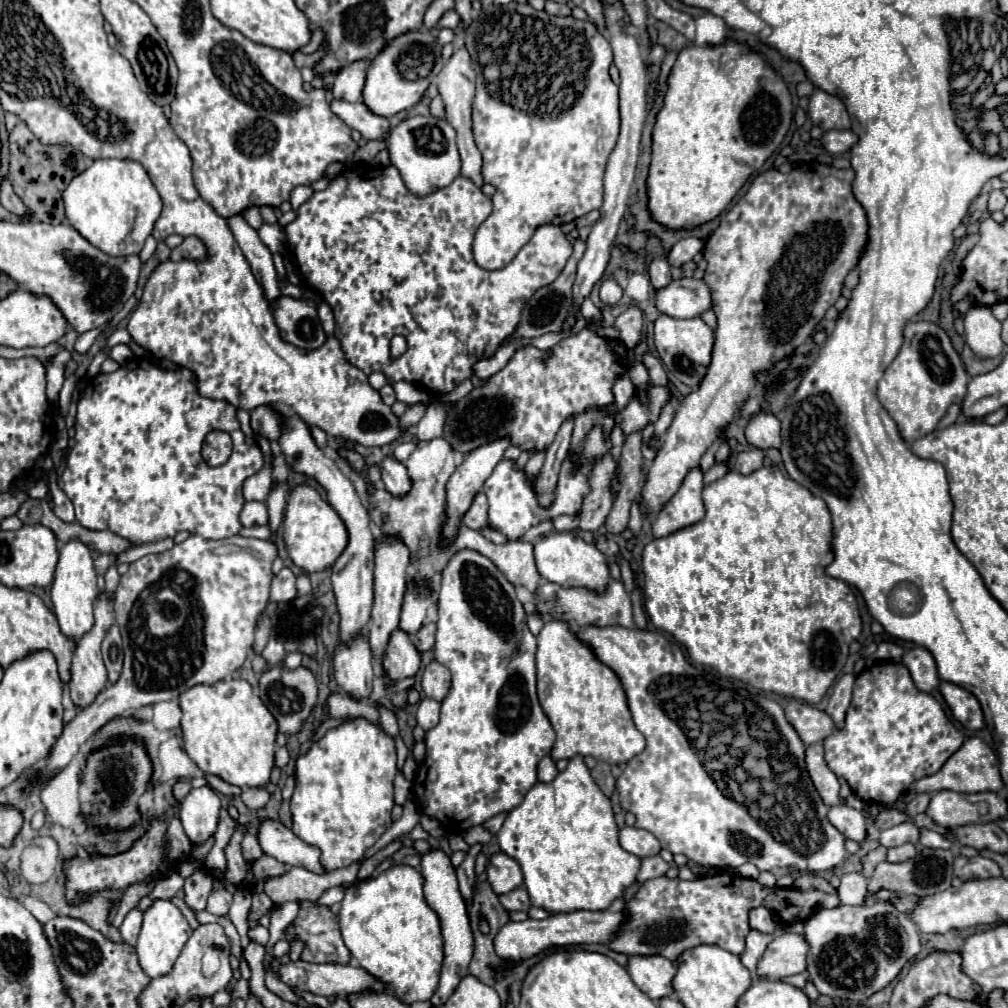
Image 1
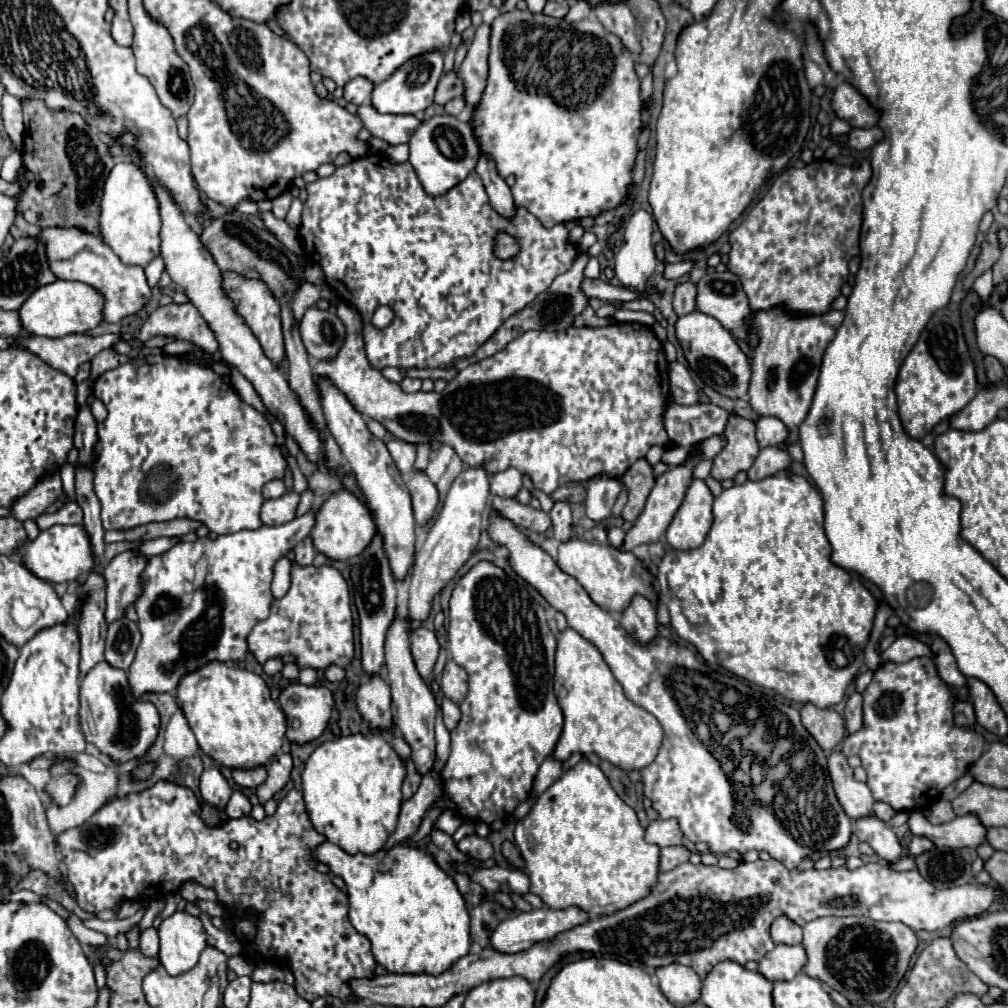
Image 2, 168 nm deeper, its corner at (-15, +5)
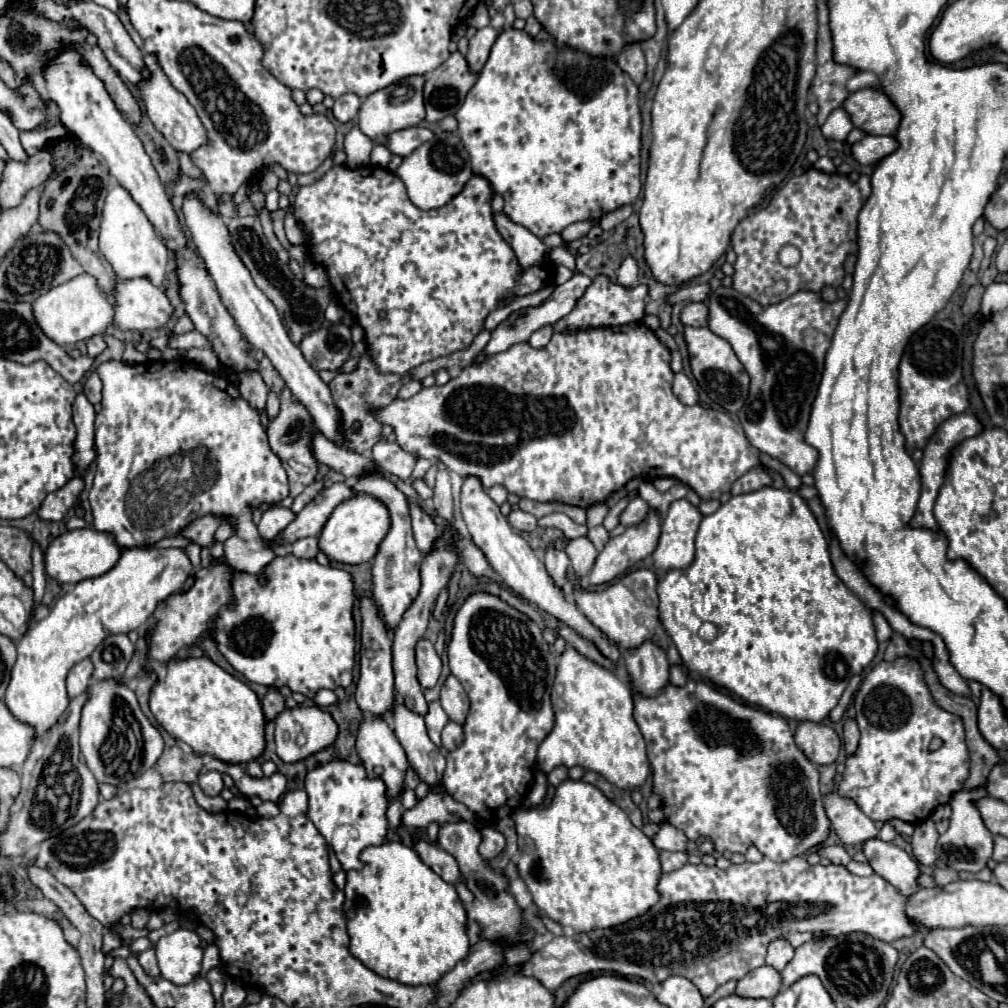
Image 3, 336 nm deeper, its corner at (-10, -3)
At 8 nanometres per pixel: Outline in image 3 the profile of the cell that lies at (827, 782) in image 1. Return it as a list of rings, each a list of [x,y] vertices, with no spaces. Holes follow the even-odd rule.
[[[836,790],[824,798],[824,808],[832,828],[844,844],[862,844],[864,840],[878,836],[874,822],[860,810],[860,806],[854,800],[840,796]]]

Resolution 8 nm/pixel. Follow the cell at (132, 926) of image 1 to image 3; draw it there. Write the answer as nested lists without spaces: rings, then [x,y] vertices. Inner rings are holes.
[[[148,948],[148,950],[140,952],[136,958],[138,958],[140,966],[142,966],[150,976],[158,976],[158,974],[160,974],[160,970],[158,970],[158,960],[156,960],[156,954],[154,954],[154,948]]]

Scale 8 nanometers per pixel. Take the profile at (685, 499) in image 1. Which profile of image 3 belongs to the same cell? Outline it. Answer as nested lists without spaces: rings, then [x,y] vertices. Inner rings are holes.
[[[686,498],[670,504],[670,510],[662,522],[662,534],[658,548],[654,550],[654,566],[662,572],[672,568],[686,568],[694,560],[694,540],[698,524],[702,520],[700,510]]]

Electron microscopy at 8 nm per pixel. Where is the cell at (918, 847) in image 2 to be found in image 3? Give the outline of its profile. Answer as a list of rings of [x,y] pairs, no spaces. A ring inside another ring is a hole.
[[[926,818],[924,822],[918,822],[914,826],[914,834],[912,834],[912,854],[914,858],[924,864],[924,866],[932,866],[936,862],[936,840],[938,840],[938,832],[934,828],[934,820]]]

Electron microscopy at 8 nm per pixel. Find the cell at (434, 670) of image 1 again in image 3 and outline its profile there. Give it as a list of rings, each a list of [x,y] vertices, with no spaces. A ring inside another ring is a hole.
[[[452,674],[446,678],[446,682],[442,686],[440,704],[442,704],[444,712],[450,716],[450,720],[454,720],[458,724],[464,724],[470,702],[468,702],[468,696],[466,696],[460,680],[456,676],[452,676]]]

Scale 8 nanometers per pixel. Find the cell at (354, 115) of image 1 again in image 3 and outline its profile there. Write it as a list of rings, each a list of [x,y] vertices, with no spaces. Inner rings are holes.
[[[422,126],[396,130],[396,132],[386,136],[386,148],[392,154],[408,156],[410,152],[414,152],[414,148],[418,148],[418,144],[424,144],[426,140],[430,140],[430,136],[432,136],[432,132],[428,128],[422,128]]]

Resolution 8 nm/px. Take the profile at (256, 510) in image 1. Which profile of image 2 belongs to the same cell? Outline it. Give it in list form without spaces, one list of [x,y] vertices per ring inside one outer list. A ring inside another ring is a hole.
[[[287,492],[277,500],[265,500],[261,506],[261,520],[267,526],[277,526],[291,522],[295,518],[295,510],[299,504],[297,492]]]

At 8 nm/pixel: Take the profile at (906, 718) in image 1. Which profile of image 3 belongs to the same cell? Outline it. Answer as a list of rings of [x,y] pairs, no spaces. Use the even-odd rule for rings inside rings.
[[[898,658],[876,664],[860,684],[854,696],[854,708],[860,728],[860,744],[854,754],[846,754],[844,780],[838,784],[838,792],[842,792],[842,796],[850,796],[868,818],[882,822],[898,818],[918,824],[926,820],[936,806],[950,802],[950,796],[962,788],[970,768],[962,720],[934,704],[922,666],[914,658]],[[936,736],[942,738],[944,744],[938,750],[930,750],[930,742]]]

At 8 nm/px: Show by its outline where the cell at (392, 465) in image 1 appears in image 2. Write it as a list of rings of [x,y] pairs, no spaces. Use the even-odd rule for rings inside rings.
[[[415,472],[411,480],[407,480],[407,488],[411,492],[413,500],[413,514],[415,522],[419,528],[425,528],[427,522],[433,518],[437,504],[439,504],[439,494],[435,484],[425,476],[425,472]]]

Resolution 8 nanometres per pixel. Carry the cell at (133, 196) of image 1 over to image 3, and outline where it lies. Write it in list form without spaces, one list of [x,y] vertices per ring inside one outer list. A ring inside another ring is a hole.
[[[116,184],[104,204],[102,224],[100,224],[100,250],[106,260],[112,264],[114,272],[120,278],[148,278],[152,284],[162,284],[168,272],[168,250],[154,232],[142,208],[134,202],[130,192]]]

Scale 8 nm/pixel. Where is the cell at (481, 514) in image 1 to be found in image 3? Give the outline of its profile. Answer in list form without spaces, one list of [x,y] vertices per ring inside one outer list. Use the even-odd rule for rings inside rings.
[[[512,510],[508,514],[508,522],[518,532],[528,532],[530,534],[530,532],[536,530],[536,518],[528,512],[522,512],[522,510]]]

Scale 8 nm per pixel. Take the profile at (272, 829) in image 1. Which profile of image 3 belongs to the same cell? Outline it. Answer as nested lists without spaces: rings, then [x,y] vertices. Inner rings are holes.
[[[400,842],[368,846],[368,862],[364,864],[364,868],[346,872],[344,894],[350,952],[376,974],[406,986],[426,986],[436,984],[448,970],[452,970],[460,960],[468,956],[468,918],[464,904],[456,894],[456,888],[452,884],[446,884],[430,866],[426,866],[412,848]]]

